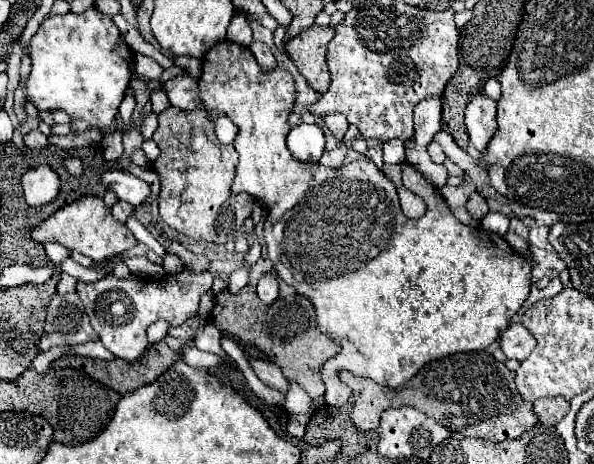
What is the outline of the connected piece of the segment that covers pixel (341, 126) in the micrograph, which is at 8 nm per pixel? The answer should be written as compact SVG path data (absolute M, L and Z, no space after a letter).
M342 114L324 116L324 122L326 122L326 126L332 130L332 134L334 134L336 138L342 138L342 136L346 134L346 130L348 130L348 120L346 120L346 116L342 116Z

